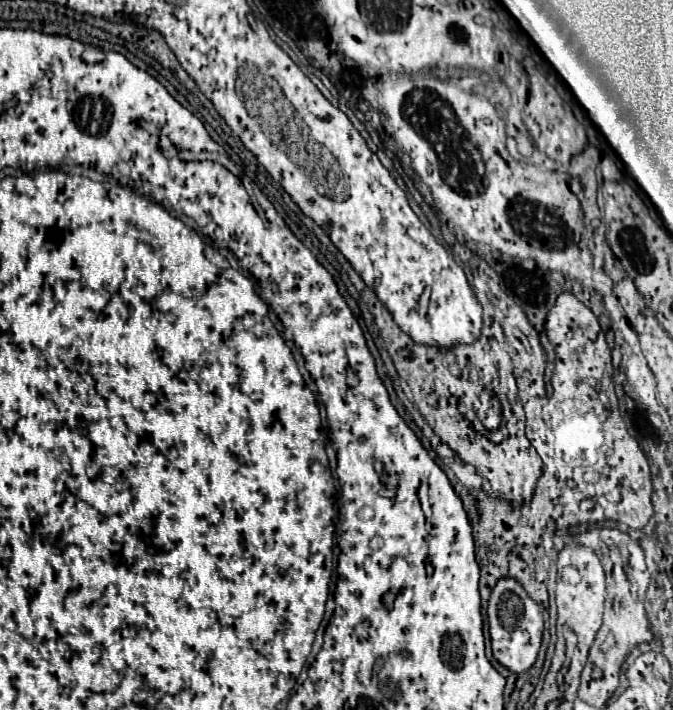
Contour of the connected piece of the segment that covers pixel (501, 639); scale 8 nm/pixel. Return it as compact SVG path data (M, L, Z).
M501 578L491 592L487 616L489 616L493 658L511 672L529 670L537 660L537 652L541 646L541 636L543 636L543 616L539 606L527 596L527 592L517 580Z

